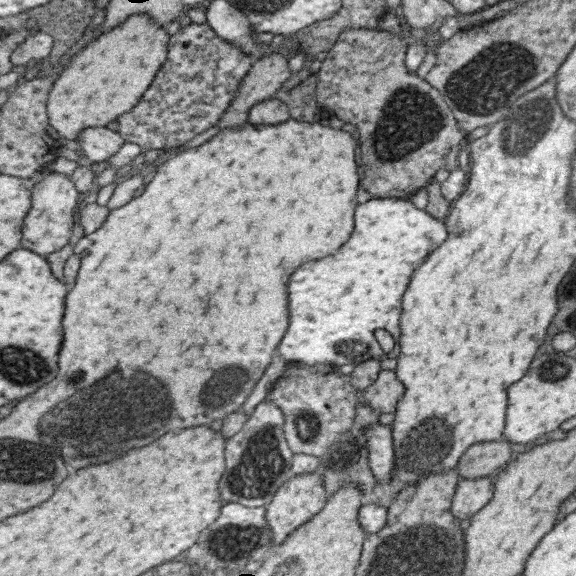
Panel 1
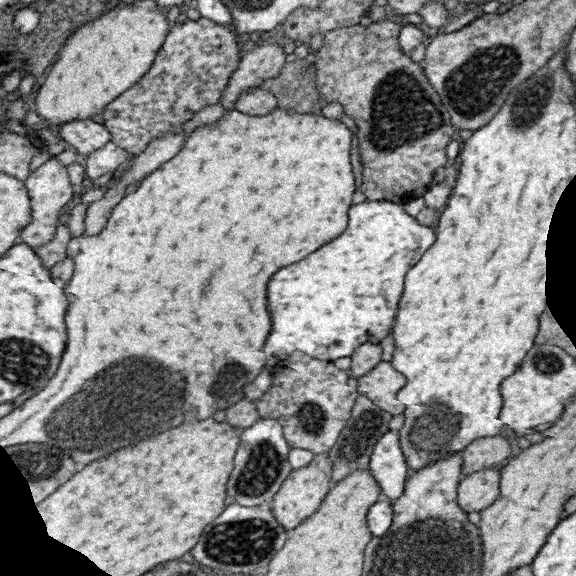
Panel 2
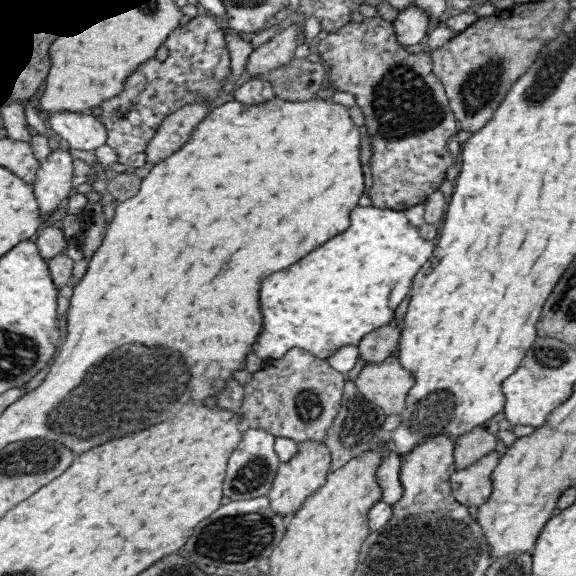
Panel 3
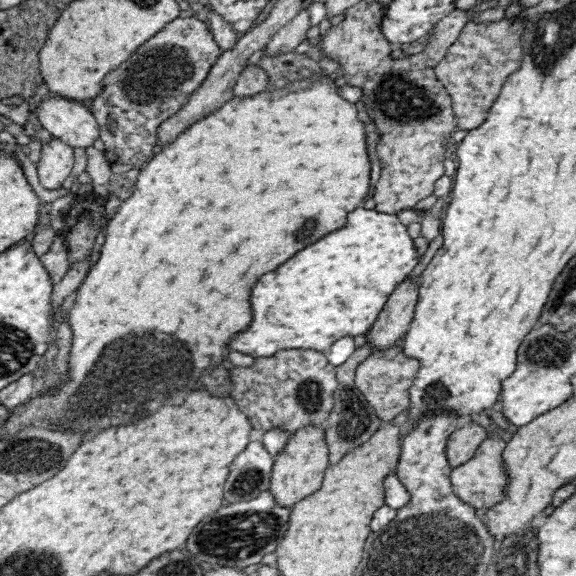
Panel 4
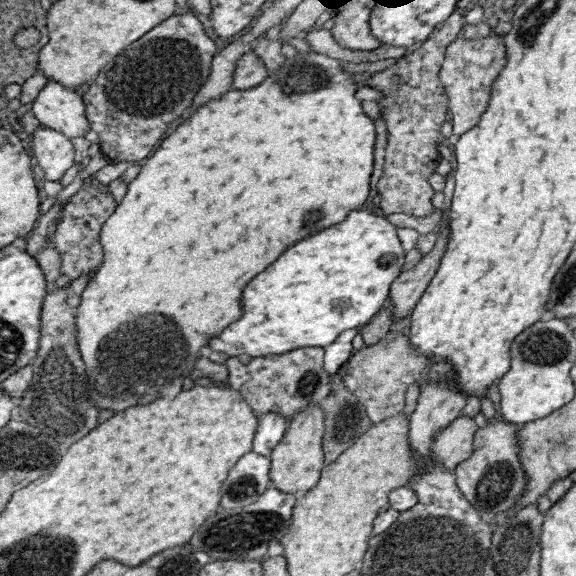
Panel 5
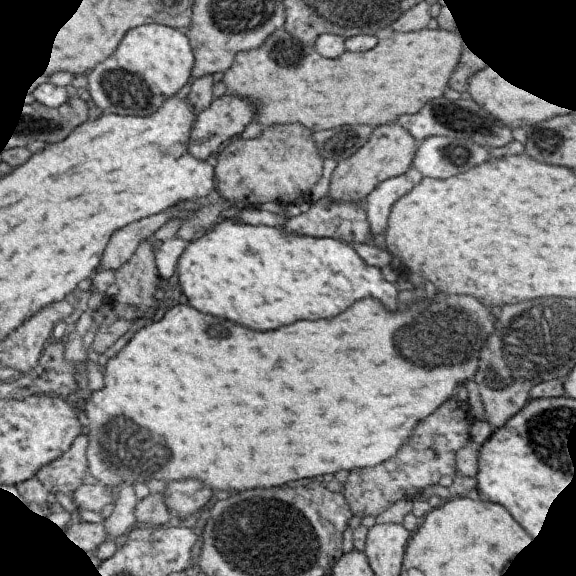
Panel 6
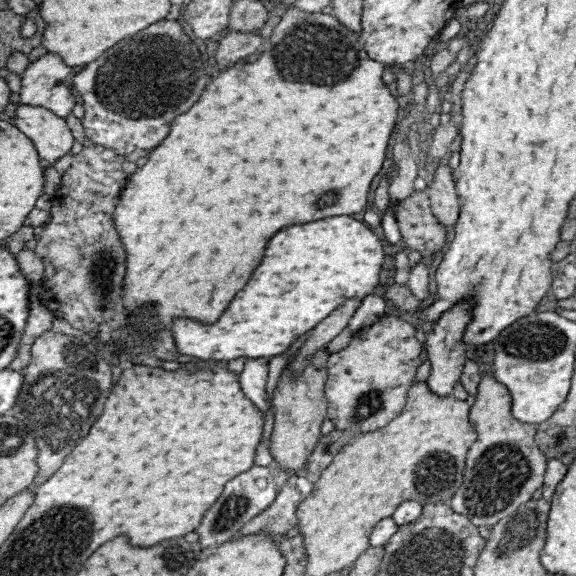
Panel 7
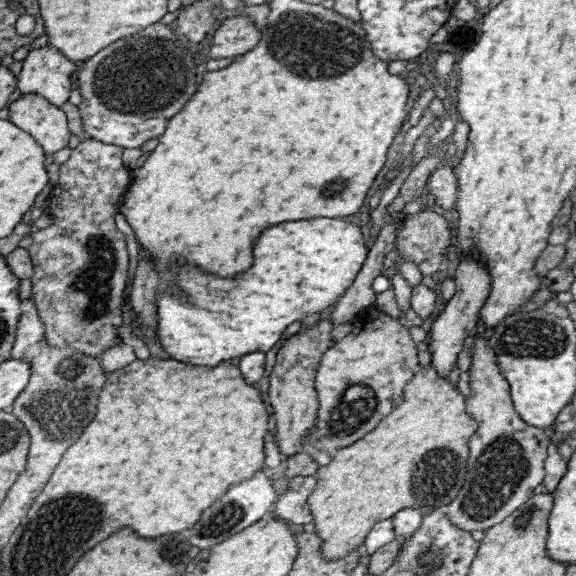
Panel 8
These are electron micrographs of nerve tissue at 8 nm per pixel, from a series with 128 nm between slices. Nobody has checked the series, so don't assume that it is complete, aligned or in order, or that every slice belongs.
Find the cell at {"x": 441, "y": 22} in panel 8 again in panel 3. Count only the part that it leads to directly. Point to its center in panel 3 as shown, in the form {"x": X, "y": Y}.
{"x": 411, "y": 28}

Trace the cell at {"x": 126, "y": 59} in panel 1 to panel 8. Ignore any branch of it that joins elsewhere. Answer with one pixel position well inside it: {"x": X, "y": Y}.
{"x": 84, "y": 10}

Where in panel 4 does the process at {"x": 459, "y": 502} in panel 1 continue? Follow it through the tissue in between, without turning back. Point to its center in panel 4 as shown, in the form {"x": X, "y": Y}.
{"x": 482, "y": 483}

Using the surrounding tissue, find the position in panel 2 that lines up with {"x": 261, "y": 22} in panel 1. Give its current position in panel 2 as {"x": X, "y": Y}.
{"x": 256, "y": 21}

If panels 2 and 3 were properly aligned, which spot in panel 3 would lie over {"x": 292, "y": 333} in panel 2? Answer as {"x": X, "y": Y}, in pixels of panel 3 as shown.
{"x": 297, "y": 334}

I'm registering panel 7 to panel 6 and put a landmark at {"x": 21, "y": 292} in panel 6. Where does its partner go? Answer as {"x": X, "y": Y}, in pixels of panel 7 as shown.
{"x": 495, "y": 120}

